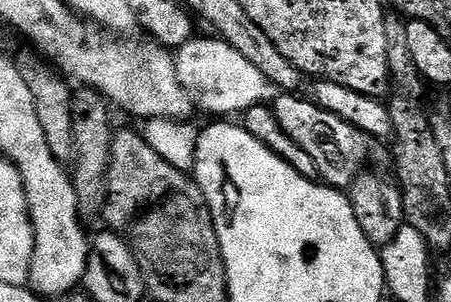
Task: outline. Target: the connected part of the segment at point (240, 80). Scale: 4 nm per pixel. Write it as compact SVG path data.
M195 36L188 43L178 46L174 53L174 66L176 75L188 91L188 95L194 98L195 102L206 113L235 113L241 115L248 107L263 104L267 100L266 89L268 82L266 76L240 51L236 51L227 41L217 36L210 37Z

